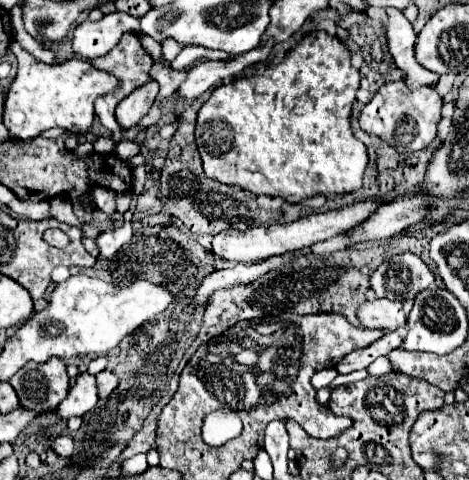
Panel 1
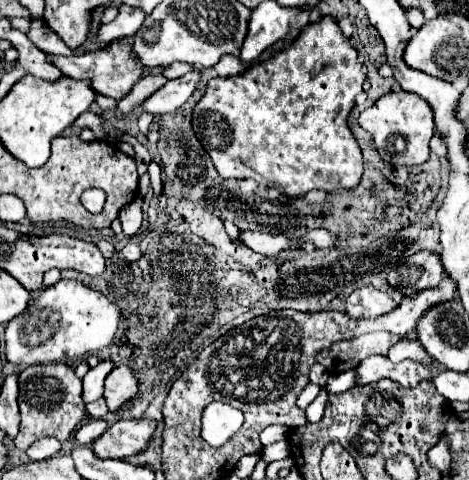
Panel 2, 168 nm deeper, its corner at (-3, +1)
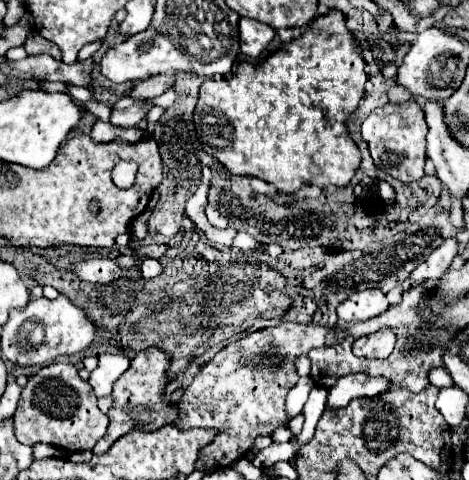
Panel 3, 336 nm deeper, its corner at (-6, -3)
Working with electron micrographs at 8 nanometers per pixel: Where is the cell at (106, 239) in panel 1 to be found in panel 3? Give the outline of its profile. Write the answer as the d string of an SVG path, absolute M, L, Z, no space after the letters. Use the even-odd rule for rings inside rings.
M140 258L140 272L144 274L144 278L156 278L162 270L164 268L156 258Z

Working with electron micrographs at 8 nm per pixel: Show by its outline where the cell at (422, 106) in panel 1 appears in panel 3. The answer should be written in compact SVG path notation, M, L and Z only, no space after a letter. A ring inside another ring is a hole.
M408 100L404 104L386 104L376 108L364 122L362 122L362 138L368 144L372 160L376 168L384 170L396 180L402 182L416 182L424 176L424 162L426 162L426 134L428 124L424 120L422 108Z

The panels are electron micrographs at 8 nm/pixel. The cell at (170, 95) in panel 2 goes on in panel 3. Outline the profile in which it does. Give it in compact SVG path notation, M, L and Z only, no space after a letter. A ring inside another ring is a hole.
M130 106L130 108L124 108L124 110L112 108L110 124L112 126L122 126L122 128L138 126L138 122L148 114L148 110L150 108L146 108L146 106Z

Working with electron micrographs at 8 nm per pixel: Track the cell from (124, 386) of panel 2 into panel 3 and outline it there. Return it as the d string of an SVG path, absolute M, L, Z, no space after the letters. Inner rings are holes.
M146 348L132 360L130 368L124 372L124 376L116 382L112 390L112 406L108 410L110 426L108 432L98 444L92 448L92 454L104 454L118 438L122 438L126 432L138 430L138 432L156 432L168 424L174 424L178 418L178 406L164 400L166 386L168 386L168 370L170 370L170 354L162 348Z

